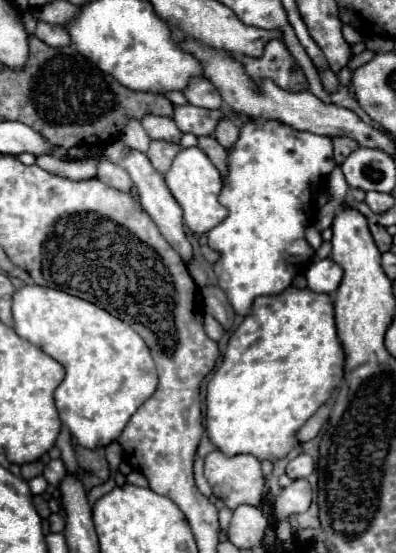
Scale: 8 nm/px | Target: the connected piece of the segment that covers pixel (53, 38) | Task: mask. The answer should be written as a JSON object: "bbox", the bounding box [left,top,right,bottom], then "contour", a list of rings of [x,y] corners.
{"bbox":[36,21,70,47],"contour":[[[38,21],[38,27],[36,27],[36,37],[42,39],[46,45],[52,45],[52,47],[60,47],[60,45],[70,45],[70,33],[66,27],[62,25],[50,25],[46,21]]]}

